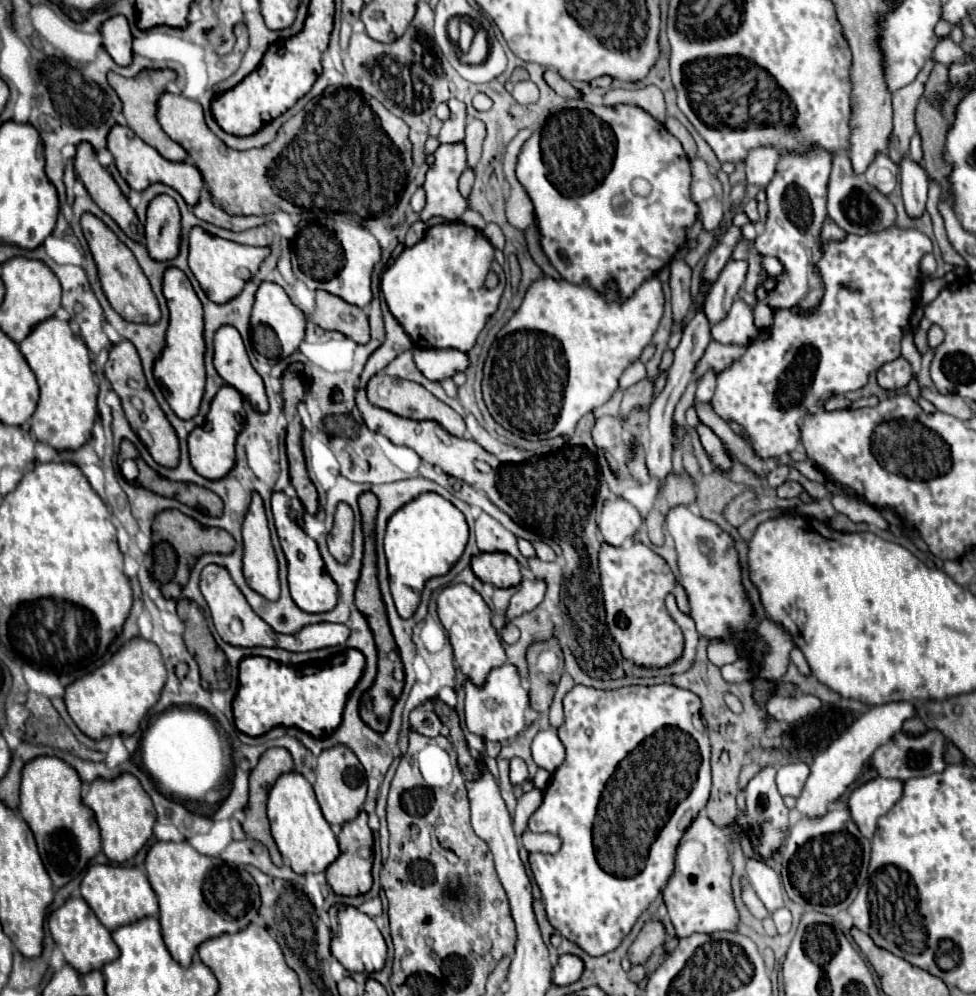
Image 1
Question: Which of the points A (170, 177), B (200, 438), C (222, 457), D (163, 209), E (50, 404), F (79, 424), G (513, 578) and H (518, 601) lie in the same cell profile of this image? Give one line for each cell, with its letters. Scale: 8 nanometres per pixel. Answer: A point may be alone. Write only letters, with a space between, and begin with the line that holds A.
A
B C
D
E F
G
H

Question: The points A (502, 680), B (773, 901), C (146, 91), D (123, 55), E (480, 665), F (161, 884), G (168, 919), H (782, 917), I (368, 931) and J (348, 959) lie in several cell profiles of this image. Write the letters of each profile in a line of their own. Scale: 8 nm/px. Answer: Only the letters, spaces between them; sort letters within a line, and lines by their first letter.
A
B
C
D
E
F G
H
I J

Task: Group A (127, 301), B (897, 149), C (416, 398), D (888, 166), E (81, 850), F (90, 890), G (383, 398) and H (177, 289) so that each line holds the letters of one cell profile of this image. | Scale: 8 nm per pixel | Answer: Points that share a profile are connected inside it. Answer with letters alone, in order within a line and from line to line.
A
B
C G
D
E
F
H

